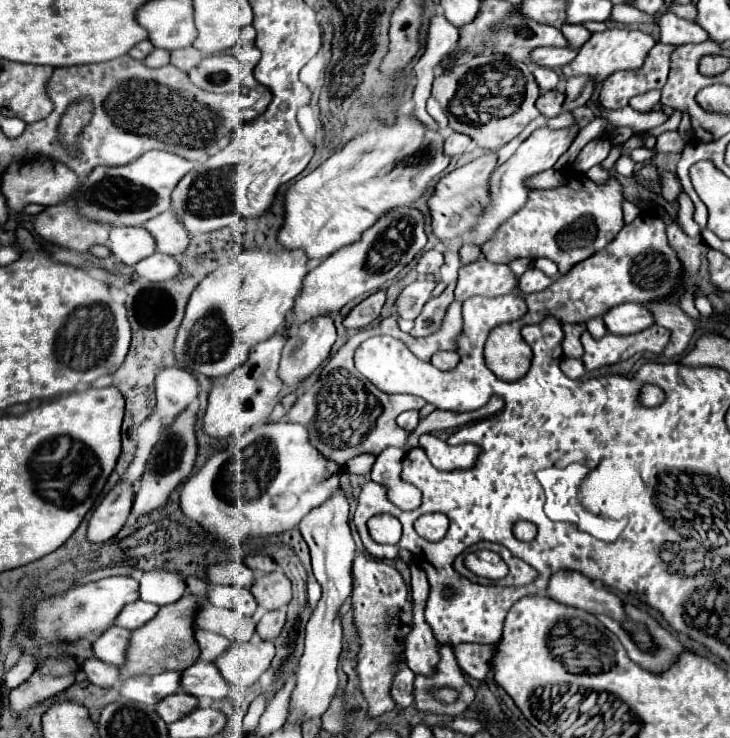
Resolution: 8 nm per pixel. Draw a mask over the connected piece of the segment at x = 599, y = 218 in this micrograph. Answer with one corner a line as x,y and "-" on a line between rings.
566,171
566,175
568,175
566,187
530,193
528,203
518,213
514,213
504,225
500,225
496,235
490,241
486,241
482,247
482,253
488,261
508,263
516,257
528,257
528,259
548,257
558,265
560,273
566,273
572,265
604,249
616,237
616,233
624,227
624,219
622,219
622,199
624,197
622,197
620,183
616,179
610,179
608,185
596,185
588,177
576,175
572,171

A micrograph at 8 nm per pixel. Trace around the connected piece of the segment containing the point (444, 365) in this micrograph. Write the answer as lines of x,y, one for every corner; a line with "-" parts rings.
440,351
440,353
434,353
432,355
432,361
430,361
434,367
438,367
438,369
454,369
456,365
458,365
458,355
454,353
454,351
448,351
448,353
444,353
444,351

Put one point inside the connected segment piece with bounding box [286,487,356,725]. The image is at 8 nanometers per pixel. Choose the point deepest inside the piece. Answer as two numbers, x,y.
325,529

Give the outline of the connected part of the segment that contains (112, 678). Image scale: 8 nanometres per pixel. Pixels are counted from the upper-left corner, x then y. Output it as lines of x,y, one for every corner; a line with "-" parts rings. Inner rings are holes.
88,657
82,665
82,671
86,673
88,681
98,687
112,687
120,679
120,669
114,665
108,665
96,657

